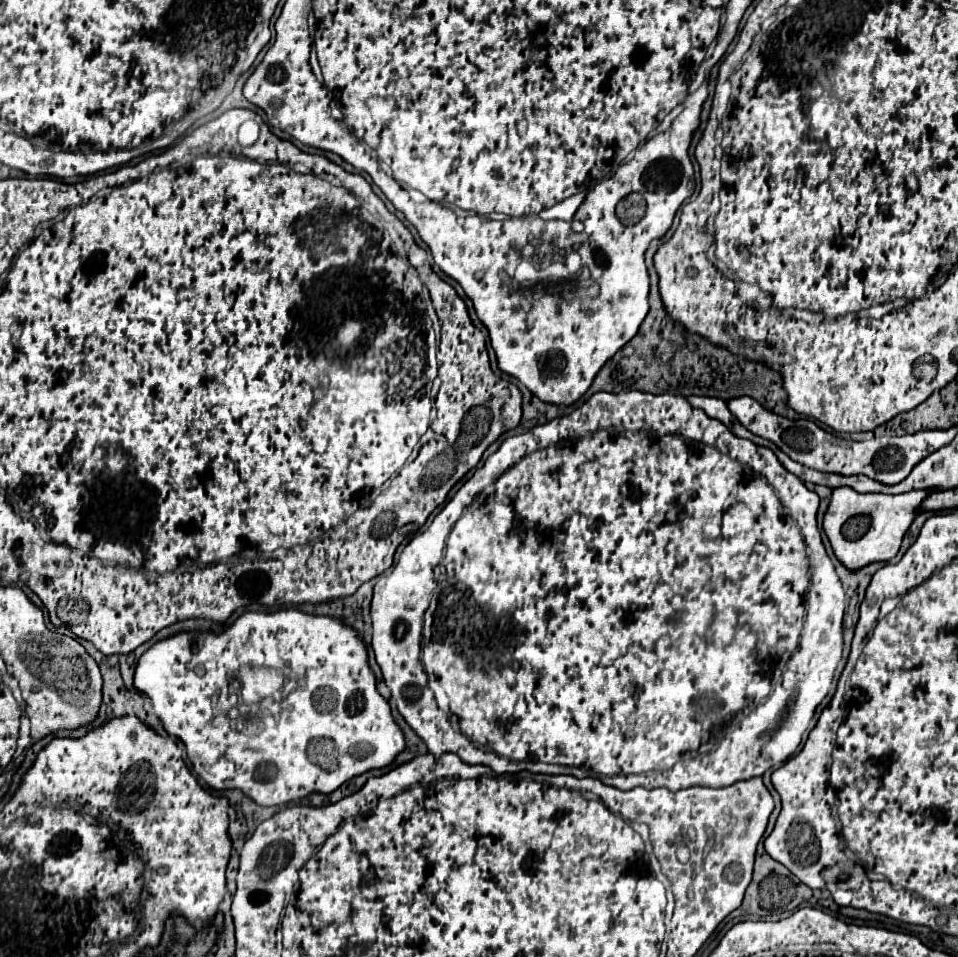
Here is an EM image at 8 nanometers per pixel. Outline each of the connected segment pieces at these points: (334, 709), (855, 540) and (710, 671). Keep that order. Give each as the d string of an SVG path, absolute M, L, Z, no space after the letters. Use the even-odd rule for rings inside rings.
M292 607L284 609L278 612L244 612L224 632L180 632L164 638L140 656L134 672L134 688L150 698L154 714L160 718L164 730L184 742L196 774L214 790L242 790L258 806L282 806L306 798L312 792L330 794L344 782L368 770L386 768L406 748L404 732L394 722L388 702L376 690L376 676L368 664L368 652L360 632L340 618L304 614Z
M838 488L832 494L828 510L824 514L824 532L836 558L848 566L848 570L860 570L872 562L888 562L898 550L904 532L918 514L920 502L930 490L912 490L906 494L858 494L852 488Z
M636 390L620 392L620 394L598 392L590 396L590 400L584 402L580 408L576 408L572 414L554 418L548 424L542 424L524 434L506 438L502 446L492 456L486 458L484 466L478 468L474 476L466 480L466 484L456 492L456 496L442 508L442 512L438 514L440 518L436 516L428 530L412 536L412 540L404 546L398 564L378 576L378 582L374 586L372 610L370 610L372 628L374 628L372 648L376 654L376 662L380 664L384 682L398 704L398 712L412 726L412 730L426 742L428 750L434 756L444 752L454 752L464 762L490 766L498 774L520 772L520 762L560 764L560 766L580 770L576 772L576 776L594 776L604 784L620 790L628 790L636 786L644 786L650 790L668 788L672 792L690 788L690 786L726 788L726 786L732 786L734 782L762 776L768 768L782 766L794 754L816 708L830 692L836 666L842 657L846 596L838 580L838 574L834 570L834 564L822 542L820 530L816 526L818 502L820 502L818 494L808 490L800 478L790 474L778 462L772 450L734 436L722 422L708 418L706 412L700 408L692 408L684 396L646 394ZM672 434L680 434L684 438L672 436ZM451 720L458 724L458 730L452 726ZM730 724L734 730L726 734L726 728Z

